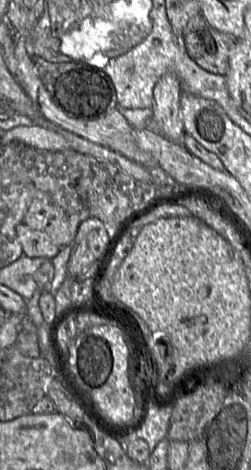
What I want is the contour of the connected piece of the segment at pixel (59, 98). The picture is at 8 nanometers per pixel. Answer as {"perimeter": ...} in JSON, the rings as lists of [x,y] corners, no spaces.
{"perimeter":[[[31,54],[31,60],[39,79],[49,92],[52,100],[70,119],[103,117],[112,109],[117,108],[114,85],[103,69],[84,61],[52,63],[36,54]]]}

